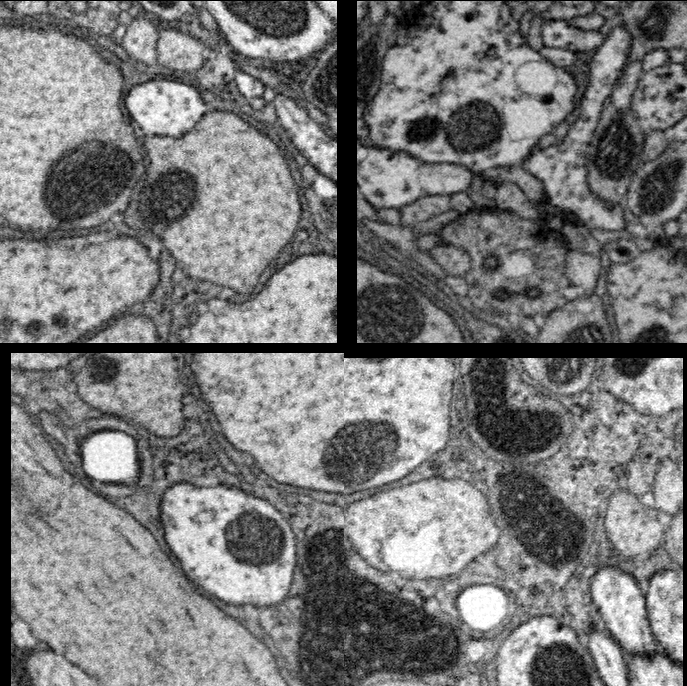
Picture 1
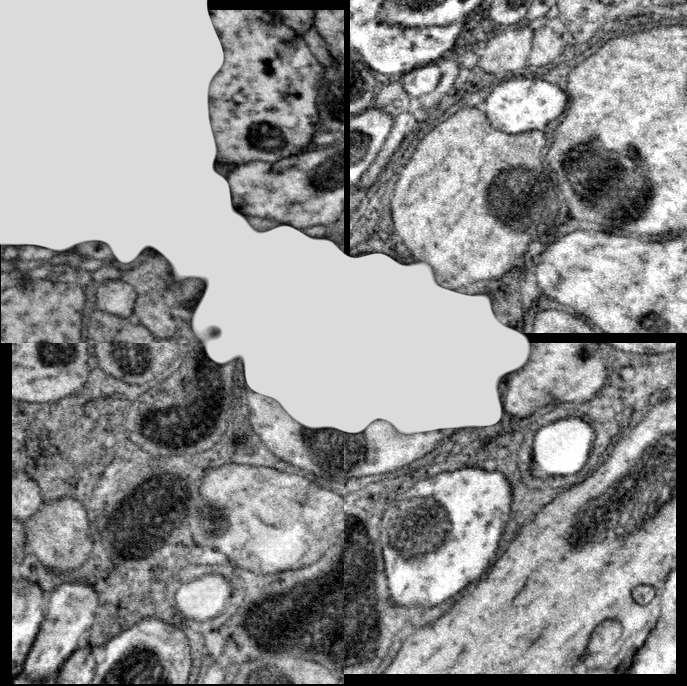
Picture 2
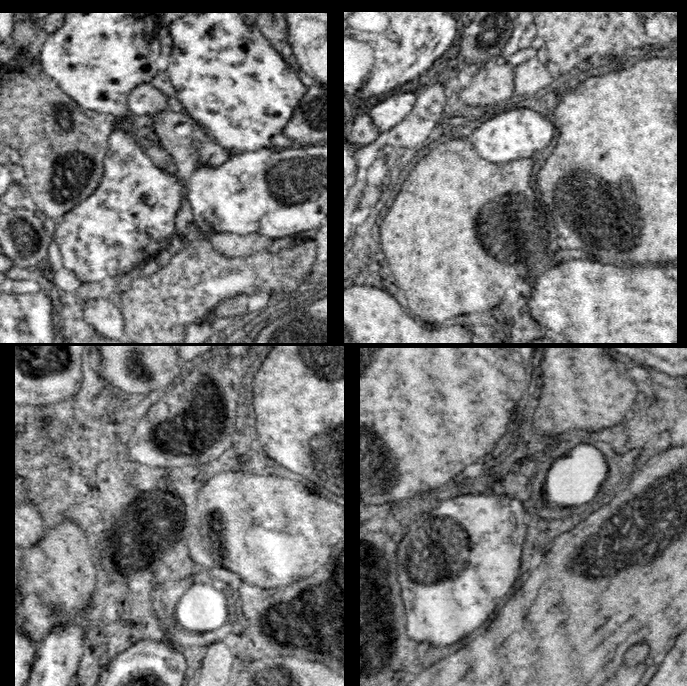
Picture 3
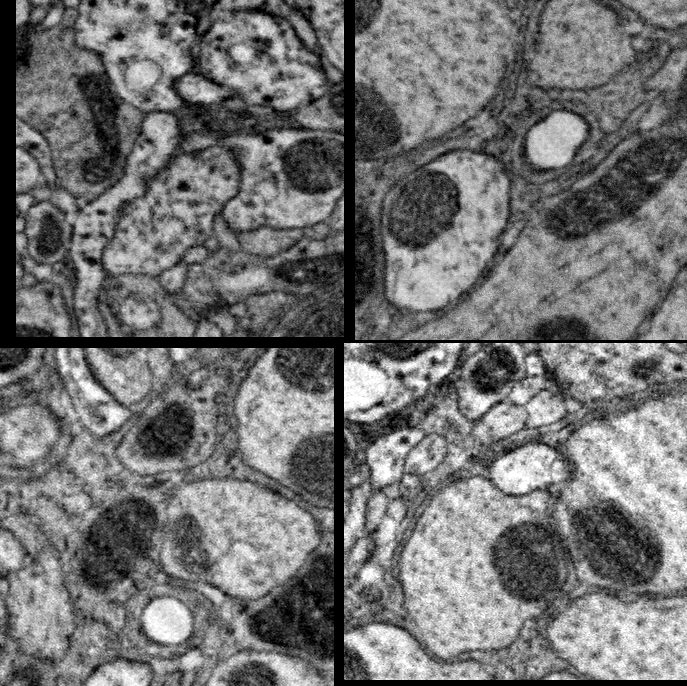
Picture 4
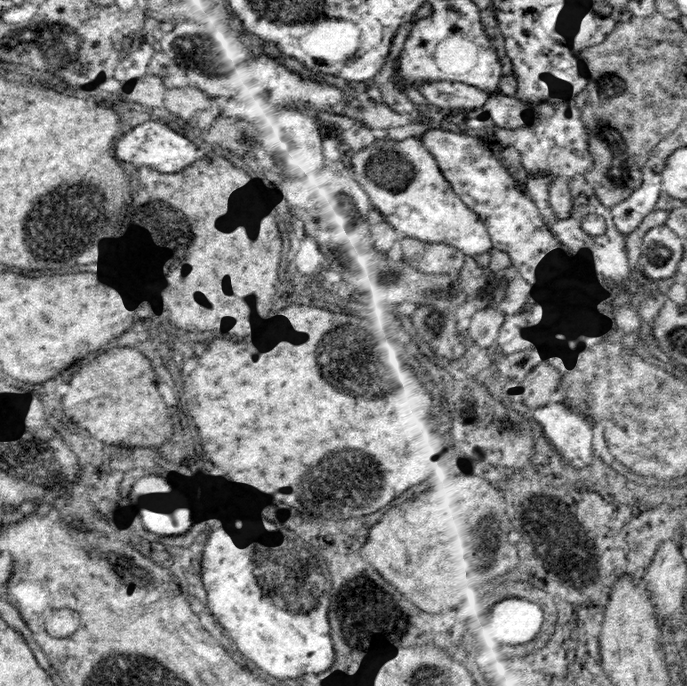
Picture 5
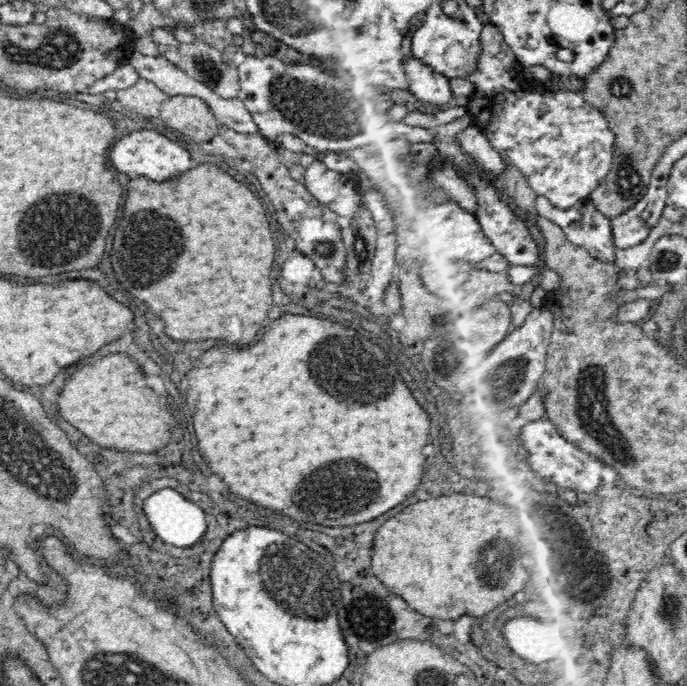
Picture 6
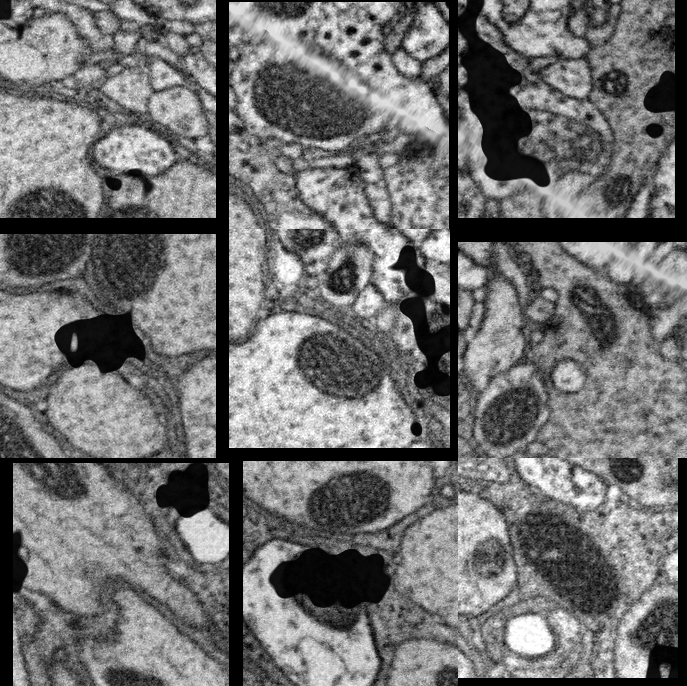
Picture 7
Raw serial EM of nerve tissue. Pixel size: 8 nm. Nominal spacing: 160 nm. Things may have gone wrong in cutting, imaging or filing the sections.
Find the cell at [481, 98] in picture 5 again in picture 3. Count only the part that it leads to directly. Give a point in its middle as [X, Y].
[144, 101]

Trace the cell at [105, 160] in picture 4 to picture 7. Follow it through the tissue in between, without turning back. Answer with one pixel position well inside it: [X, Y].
[633, 85]

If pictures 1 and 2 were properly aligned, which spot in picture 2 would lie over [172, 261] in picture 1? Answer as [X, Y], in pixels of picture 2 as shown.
[513, 250]

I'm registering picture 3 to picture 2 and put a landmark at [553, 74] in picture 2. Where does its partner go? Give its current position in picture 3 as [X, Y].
[536, 95]

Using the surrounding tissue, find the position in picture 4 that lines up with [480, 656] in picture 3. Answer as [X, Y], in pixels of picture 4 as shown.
[475, 306]

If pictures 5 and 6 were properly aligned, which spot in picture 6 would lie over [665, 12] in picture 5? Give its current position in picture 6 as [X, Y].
[665, 13]

